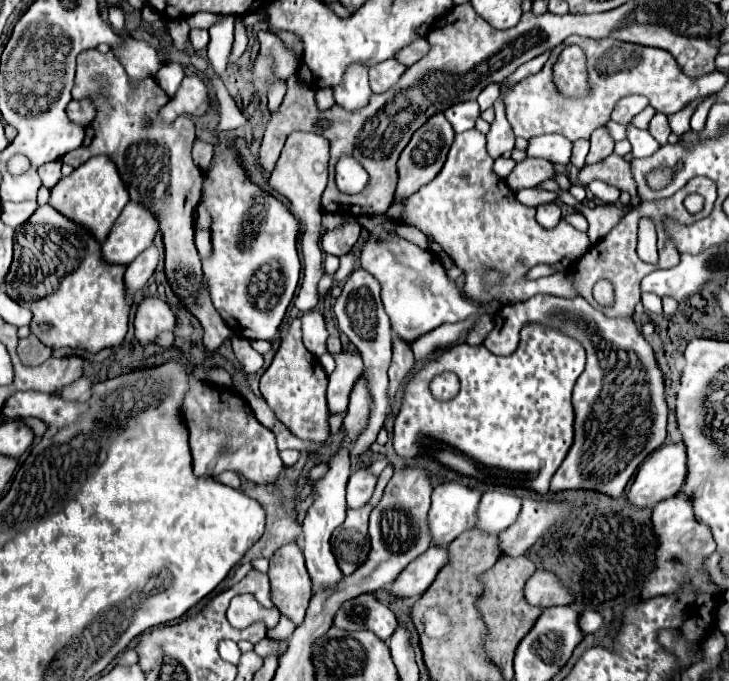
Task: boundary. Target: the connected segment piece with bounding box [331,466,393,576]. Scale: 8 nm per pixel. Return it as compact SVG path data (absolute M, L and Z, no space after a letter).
M391 466L383 470L371 500L365 506L361 506L359 510L347 508L345 522L339 528L335 528L335 532L331 536L331 550L333 550L335 560L345 576L353 574L367 560L367 554L369 554L369 534L367 534L369 512L381 500L383 488L387 486L391 474L393 474Z

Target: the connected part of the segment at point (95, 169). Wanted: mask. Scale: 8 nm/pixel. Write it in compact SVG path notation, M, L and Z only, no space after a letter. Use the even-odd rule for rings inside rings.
M103 156L89 158L85 164L75 168L73 174L61 178L55 190L51 190L51 200L49 200L49 204L55 210L59 210L61 214L65 214L77 224L87 226L99 242L105 242L107 234L111 232L115 220L119 218L127 202L129 202L127 186L123 186L123 180L119 178L119 170L115 170L111 158L103 158Z

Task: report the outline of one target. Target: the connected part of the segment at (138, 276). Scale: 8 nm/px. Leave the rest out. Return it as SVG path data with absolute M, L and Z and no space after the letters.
M149 246L143 254L139 254L139 258L135 258L129 266L127 266L127 272L125 272L125 286L127 286L127 292L133 296L137 290L141 290L149 278L153 276L159 260L163 258L163 248L159 246Z

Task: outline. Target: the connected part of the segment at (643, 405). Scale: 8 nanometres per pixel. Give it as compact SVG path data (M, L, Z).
M537 294L529 298L527 302L517 304L505 304L495 314L495 328L487 334L483 340L483 346L497 354L497 356L509 356L515 346L519 344L519 330L525 324L541 324L545 328L559 330L561 334L567 334L575 338L587 352L587 364L583 374L579 376L575 388L573 388L573 408L575 408L575 440L571 450L567 452L567 458L555 472L551 480L551 492L559 490L597 490L603 494L609 494L611 498L619 498L629 484L635 470L641 466L641 462L657 450L665 438L667 438L667 414L669 408L665 404L665 388L663 388L663 374L657 368L657 362L653 358L653 350L649 342L641 336L639 328L635 326L633 318L607 318L603 312L595 310L587 300L581 296L575 298L557 298L549 294Z

